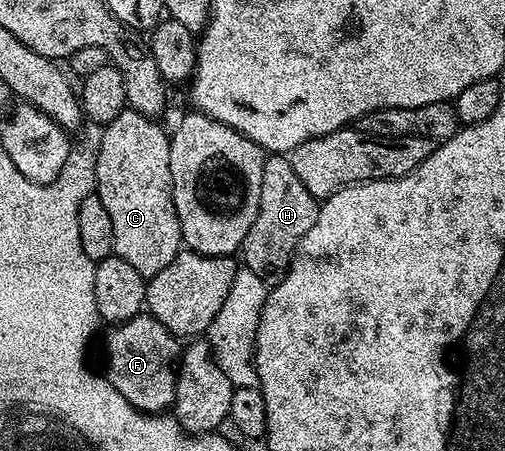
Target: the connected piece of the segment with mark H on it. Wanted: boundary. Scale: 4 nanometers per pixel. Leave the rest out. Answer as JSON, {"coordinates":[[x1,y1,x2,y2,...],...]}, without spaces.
{"coordinates":[[266,156,263,163,263,191,259,195,259,215,255,215,255,223,251,223,251,231,247,231,247,239,243,239,239,250,244,268,254,272,268,287,280,283,289,274,289,265,293,262,293,255,303,235,315,227,320,210,318,198,313,197,311,191,303,187,303,183,299,183,299,175,295,175,295,167,291,167,288,156]]}

